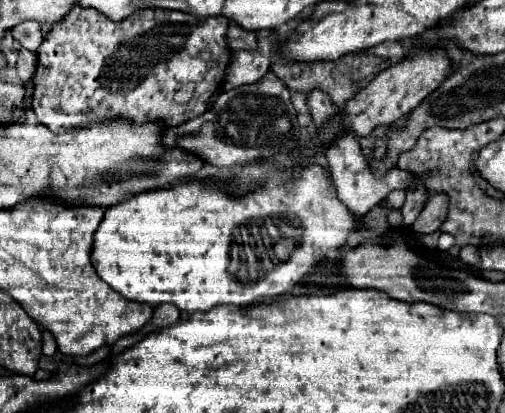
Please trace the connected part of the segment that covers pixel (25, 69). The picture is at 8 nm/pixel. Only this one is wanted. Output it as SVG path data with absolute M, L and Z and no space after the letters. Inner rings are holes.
M20 49L18 51L18 63L16 63L16 71L18 71L18 77L22 81L28 81L32 77L36 69L36 53L28 51L28 49Z

